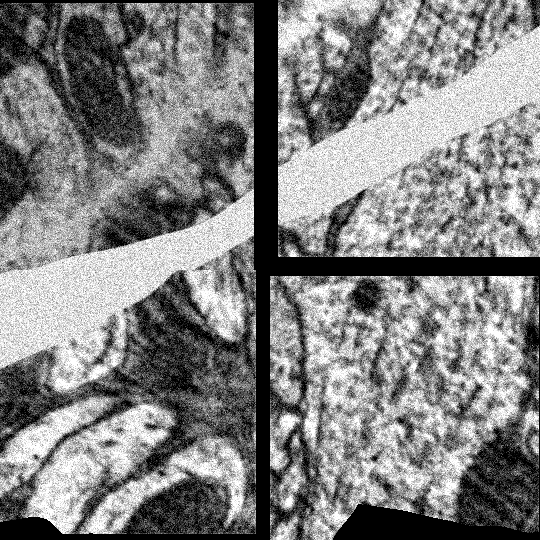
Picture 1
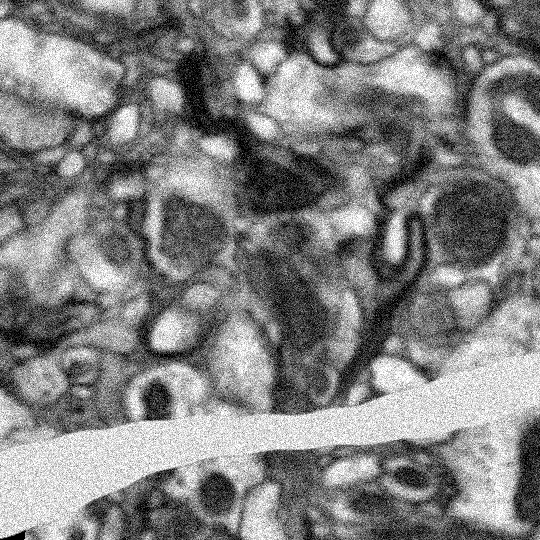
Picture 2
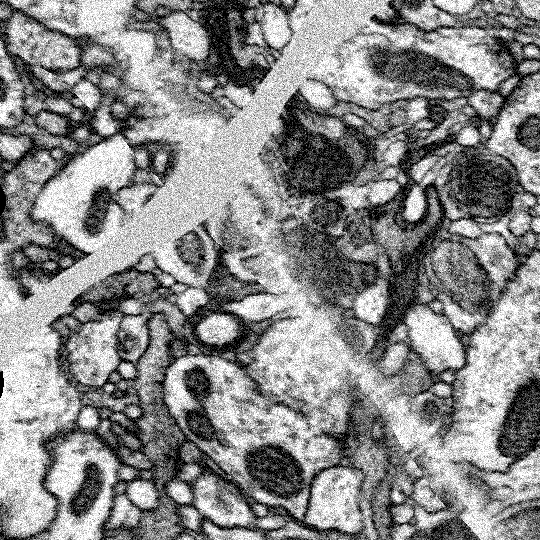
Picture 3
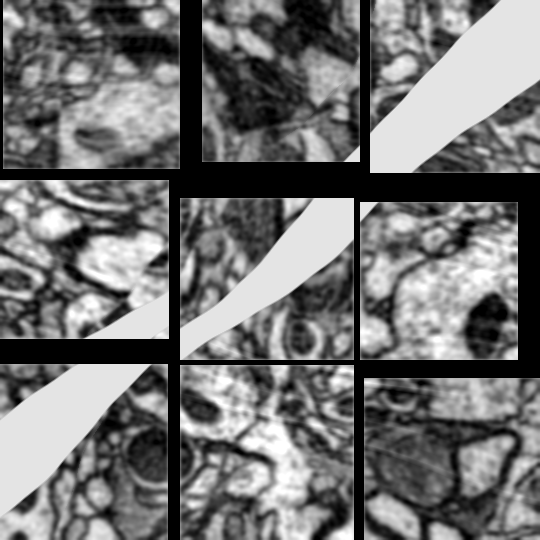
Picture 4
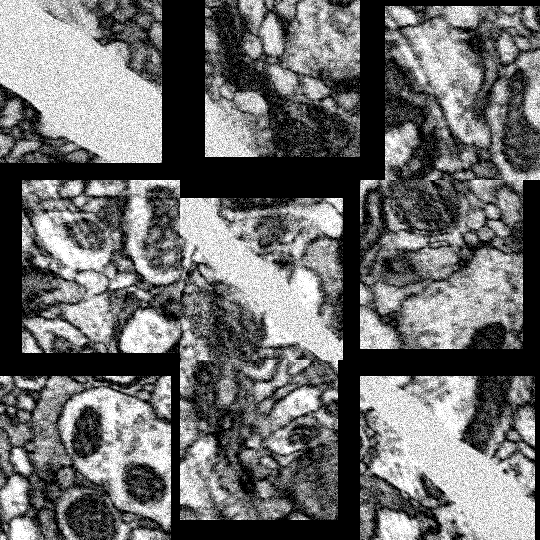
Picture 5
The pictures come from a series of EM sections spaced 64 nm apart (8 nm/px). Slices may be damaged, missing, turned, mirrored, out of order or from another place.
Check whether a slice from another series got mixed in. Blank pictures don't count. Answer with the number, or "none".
1

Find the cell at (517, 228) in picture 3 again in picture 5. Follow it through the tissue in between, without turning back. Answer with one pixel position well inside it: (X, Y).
(476, 218)

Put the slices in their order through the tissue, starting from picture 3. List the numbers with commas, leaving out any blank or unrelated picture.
3, 2, 5, 4

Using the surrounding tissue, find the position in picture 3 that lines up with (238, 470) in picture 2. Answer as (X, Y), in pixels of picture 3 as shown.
(304, 447)

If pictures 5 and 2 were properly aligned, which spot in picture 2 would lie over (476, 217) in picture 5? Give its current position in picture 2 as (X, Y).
(520, 237)

